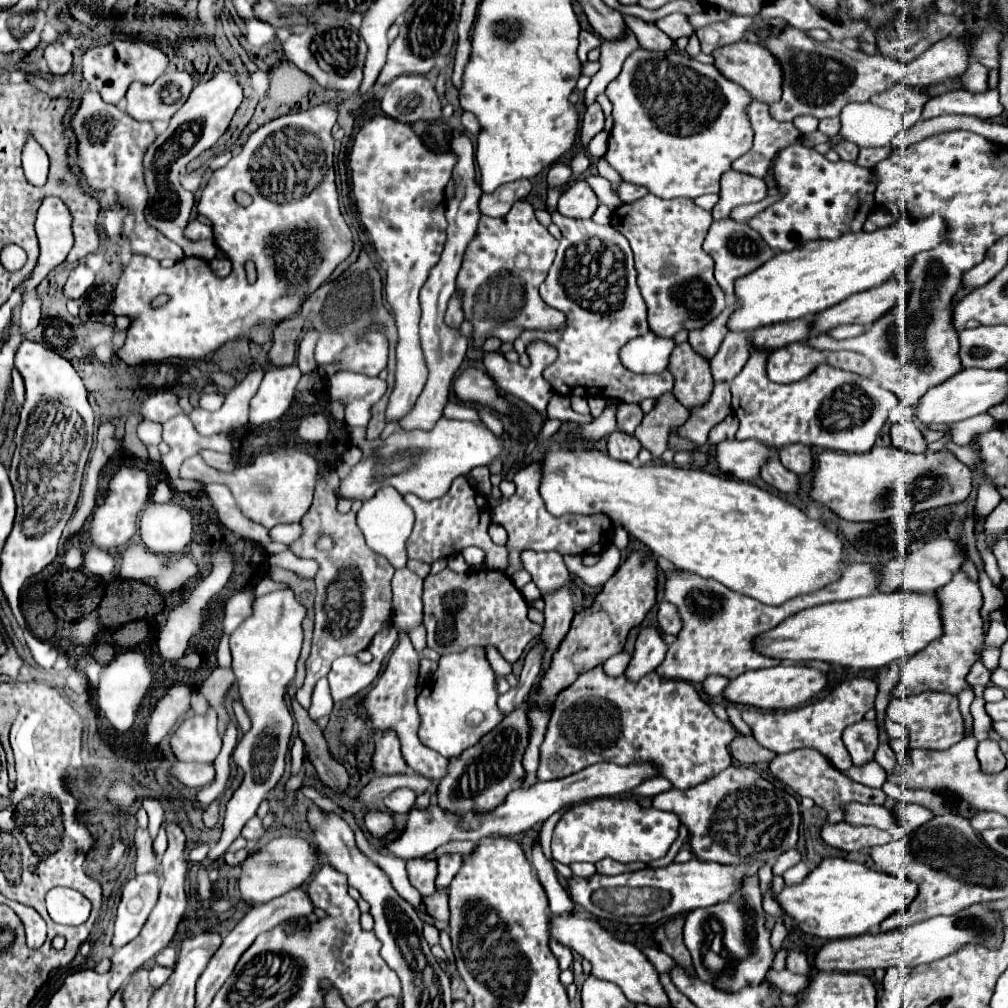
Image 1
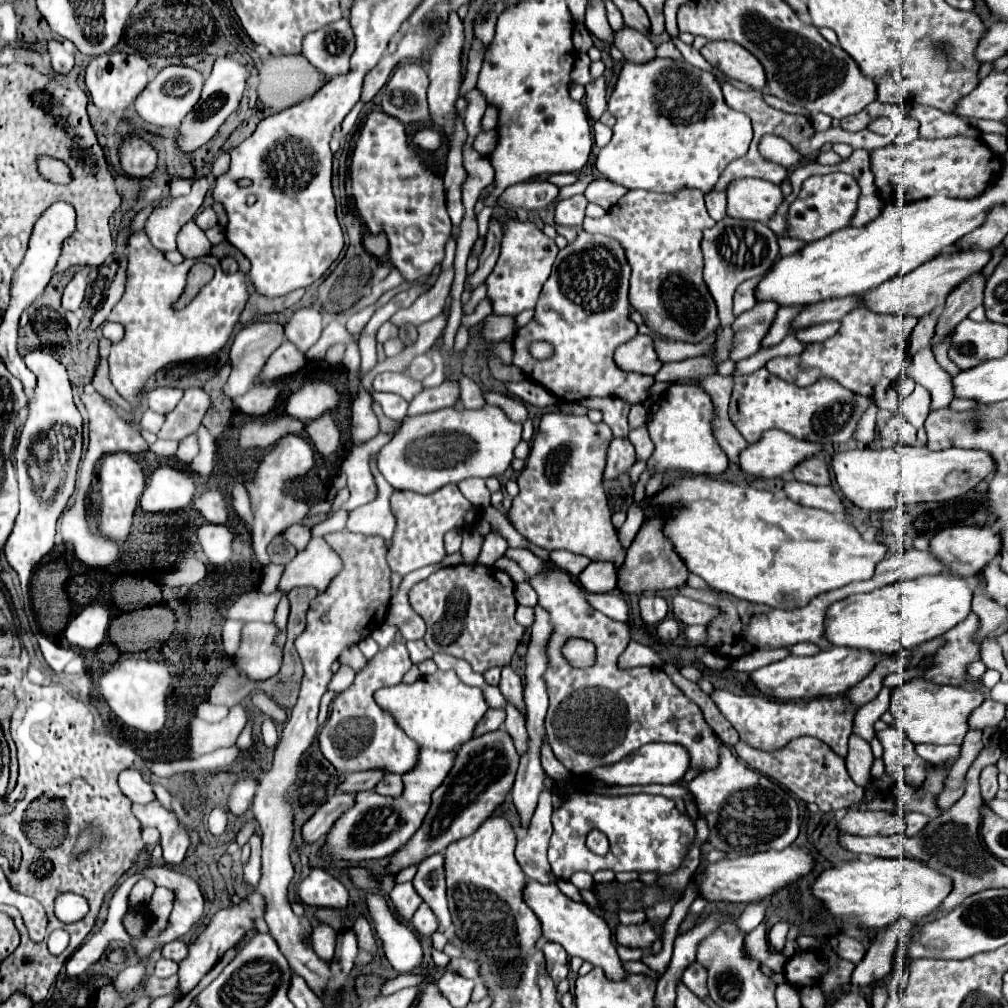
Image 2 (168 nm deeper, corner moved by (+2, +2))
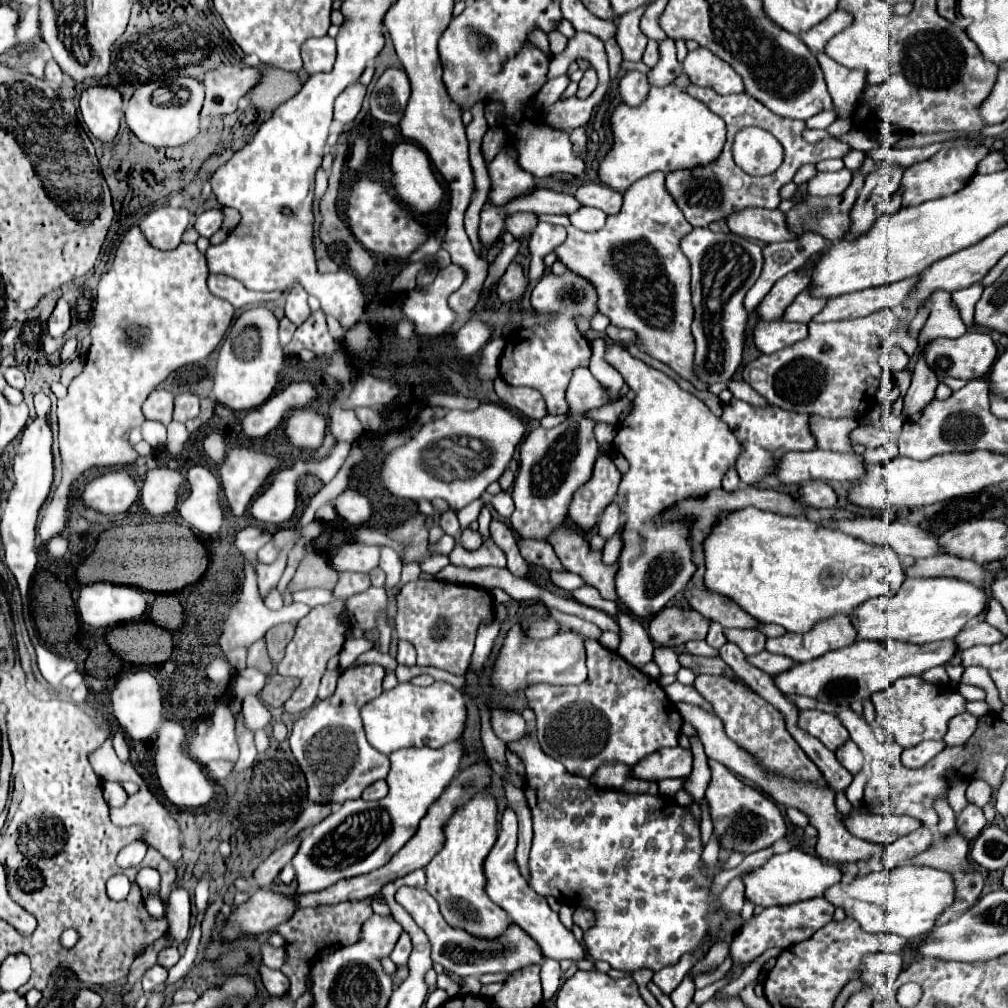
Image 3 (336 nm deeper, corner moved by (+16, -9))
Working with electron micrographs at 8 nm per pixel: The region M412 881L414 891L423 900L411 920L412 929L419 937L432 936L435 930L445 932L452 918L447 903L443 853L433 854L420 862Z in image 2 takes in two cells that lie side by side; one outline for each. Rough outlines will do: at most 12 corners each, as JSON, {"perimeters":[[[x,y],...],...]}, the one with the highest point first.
{"perimeters":[[[443,853],[420,862],[414,891],[434,911],[438,933],[452,924]],[[426,903],[416,910],[411,923],[417,936],[432,936],[438,919]]]}

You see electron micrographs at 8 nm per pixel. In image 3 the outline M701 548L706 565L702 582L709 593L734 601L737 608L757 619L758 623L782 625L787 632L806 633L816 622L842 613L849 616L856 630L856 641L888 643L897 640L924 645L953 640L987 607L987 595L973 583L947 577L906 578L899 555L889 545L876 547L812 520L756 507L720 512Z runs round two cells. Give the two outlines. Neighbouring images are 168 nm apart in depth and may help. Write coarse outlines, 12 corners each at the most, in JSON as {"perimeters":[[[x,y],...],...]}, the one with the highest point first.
{"perimeters":[[[720,512],[702,582],[806,633],[895,596],[899,555],[812,520]],[[909,577],[849,615],[856,641],[953,640],[988,597],[947,577]]]}

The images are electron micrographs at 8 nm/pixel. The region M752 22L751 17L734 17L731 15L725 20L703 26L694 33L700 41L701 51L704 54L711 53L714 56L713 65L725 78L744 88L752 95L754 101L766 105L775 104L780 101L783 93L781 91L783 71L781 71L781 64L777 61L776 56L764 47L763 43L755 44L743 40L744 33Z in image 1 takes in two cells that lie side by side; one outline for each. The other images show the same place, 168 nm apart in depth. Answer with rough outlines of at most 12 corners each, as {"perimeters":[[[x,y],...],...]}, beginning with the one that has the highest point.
{"perimeters":[[[731,17],[694,33],[701,51],[743,39],[751,17]],[[763,43],[716,47],[714,67],[754,101],[778,103],[783,71]]]}

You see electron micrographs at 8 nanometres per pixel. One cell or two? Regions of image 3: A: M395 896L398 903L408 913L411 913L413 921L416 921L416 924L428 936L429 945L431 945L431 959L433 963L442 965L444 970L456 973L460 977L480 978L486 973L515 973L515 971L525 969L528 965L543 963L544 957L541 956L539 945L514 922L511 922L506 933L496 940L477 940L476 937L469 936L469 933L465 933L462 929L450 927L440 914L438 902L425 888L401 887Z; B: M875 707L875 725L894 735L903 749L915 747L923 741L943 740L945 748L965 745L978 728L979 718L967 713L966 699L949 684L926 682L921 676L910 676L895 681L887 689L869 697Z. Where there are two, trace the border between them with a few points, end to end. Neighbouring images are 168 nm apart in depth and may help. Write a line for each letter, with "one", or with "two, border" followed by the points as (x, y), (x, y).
A: one
B: two, border (966, 712), (960, 712), (947, 724), (943, 739)

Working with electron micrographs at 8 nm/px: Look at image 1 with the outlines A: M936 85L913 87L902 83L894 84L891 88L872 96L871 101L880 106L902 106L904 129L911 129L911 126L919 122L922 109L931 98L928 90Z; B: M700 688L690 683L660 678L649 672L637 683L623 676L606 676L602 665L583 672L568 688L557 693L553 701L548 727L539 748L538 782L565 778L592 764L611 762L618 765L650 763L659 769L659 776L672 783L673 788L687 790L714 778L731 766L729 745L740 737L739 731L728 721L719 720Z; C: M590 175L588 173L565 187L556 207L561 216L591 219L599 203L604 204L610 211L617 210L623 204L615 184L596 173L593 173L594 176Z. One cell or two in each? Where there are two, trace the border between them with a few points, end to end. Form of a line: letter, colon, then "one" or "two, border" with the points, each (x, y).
A: one
B: one
C: two, border (585, 176), (585, 181), (591, 187), (599, 202)

